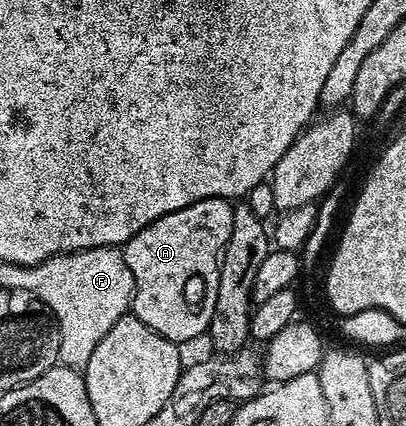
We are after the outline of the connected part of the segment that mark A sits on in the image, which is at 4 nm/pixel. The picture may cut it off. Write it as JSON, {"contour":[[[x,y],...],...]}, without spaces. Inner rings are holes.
{"contour":[[[227,199],[200,200],[176,212],[168,212],[168,216],[160,216],[160,220],[152,220],[152,224],[140,228],[140,232],[136,232],[136,236],[129,238],[121,247],[128,268],[132,268],[132,313],[144,324],[148,324],[152,332],[164,336],[169,342],[185,344],[201,334],[203,337],[209,331],[216,304],[216,288],[220,288],[222,253],[228,244],[228,236],[232,236],[233,215],[234,206]]]}

